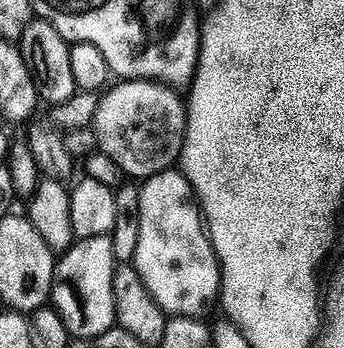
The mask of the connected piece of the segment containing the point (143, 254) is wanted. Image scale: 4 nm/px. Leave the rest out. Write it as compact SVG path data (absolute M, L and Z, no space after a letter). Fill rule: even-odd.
M179 170L163 171L140 187L142 221L134 266L156 304L172 317L196 317L220 289L220 261L212 240L208 238L204 216L194 202L194 192L188 179Z

